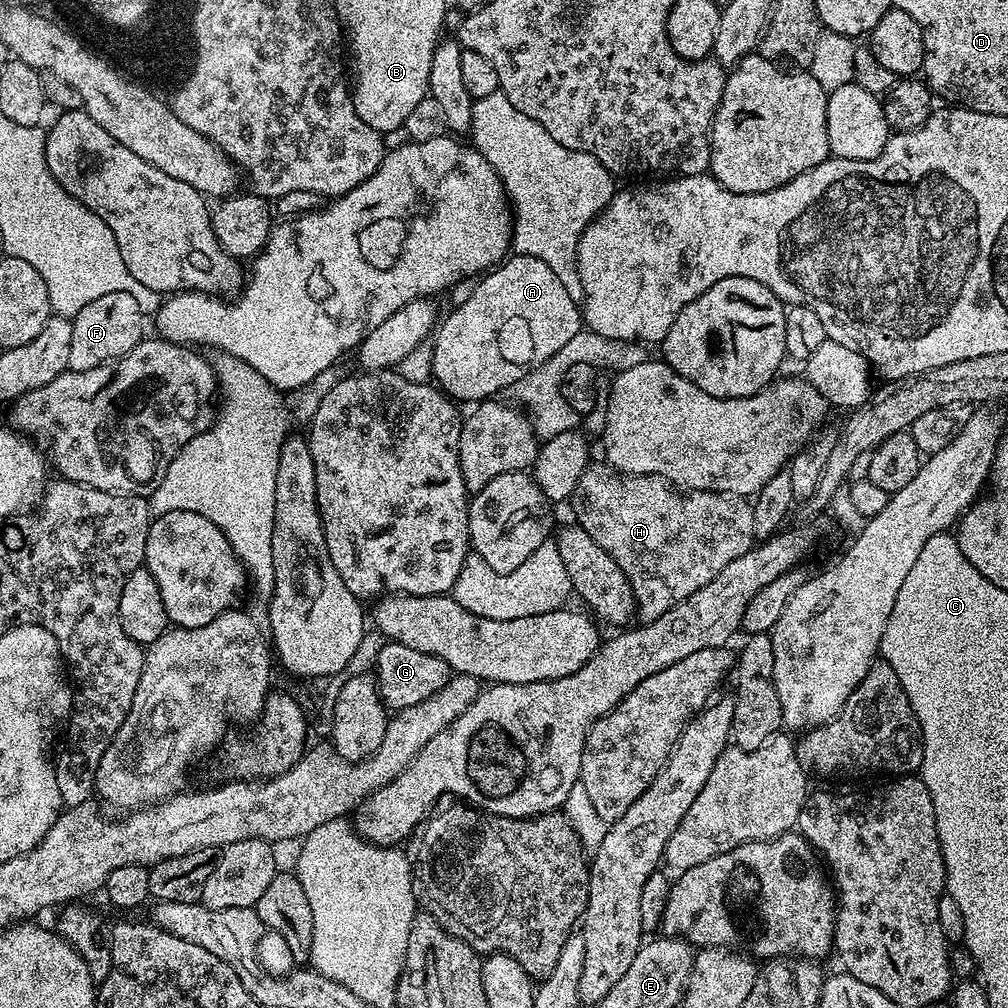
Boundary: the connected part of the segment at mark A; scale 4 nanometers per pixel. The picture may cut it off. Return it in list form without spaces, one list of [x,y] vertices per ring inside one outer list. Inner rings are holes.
[[[509,255],[487,274],[481,275],[472,285],[470,298],[451,310],[453,312],[445,320],[443,317],[439,321],[431,341],[431,379],[456,402],[483,402],[495,397],[498,394],[496,392],[507,384],[509,387],[520,380],[525,369],[560,352],[566,342],[573,340],[582,331],[581,305],[570,298],[558,274],[554,274],[546,262],[533,256]]]

